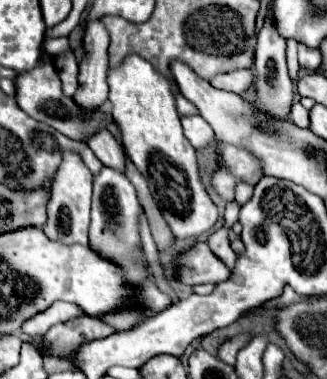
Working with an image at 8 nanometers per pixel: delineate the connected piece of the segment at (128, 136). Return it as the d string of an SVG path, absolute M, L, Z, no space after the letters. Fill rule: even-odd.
M130 53L118 67L108 71L108 85L108 101L112 103L112 117L122 133L122 145L132 163L146 177L150 193L174 237L194 239L198 233L208 231L216 223L218 211L200 181L196 151L182 133L174 83L158 73L146 59Z

